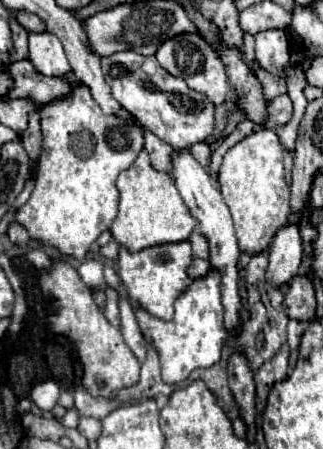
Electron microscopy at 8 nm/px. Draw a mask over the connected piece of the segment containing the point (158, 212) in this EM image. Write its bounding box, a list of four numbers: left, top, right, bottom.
[111,150,197,252]

